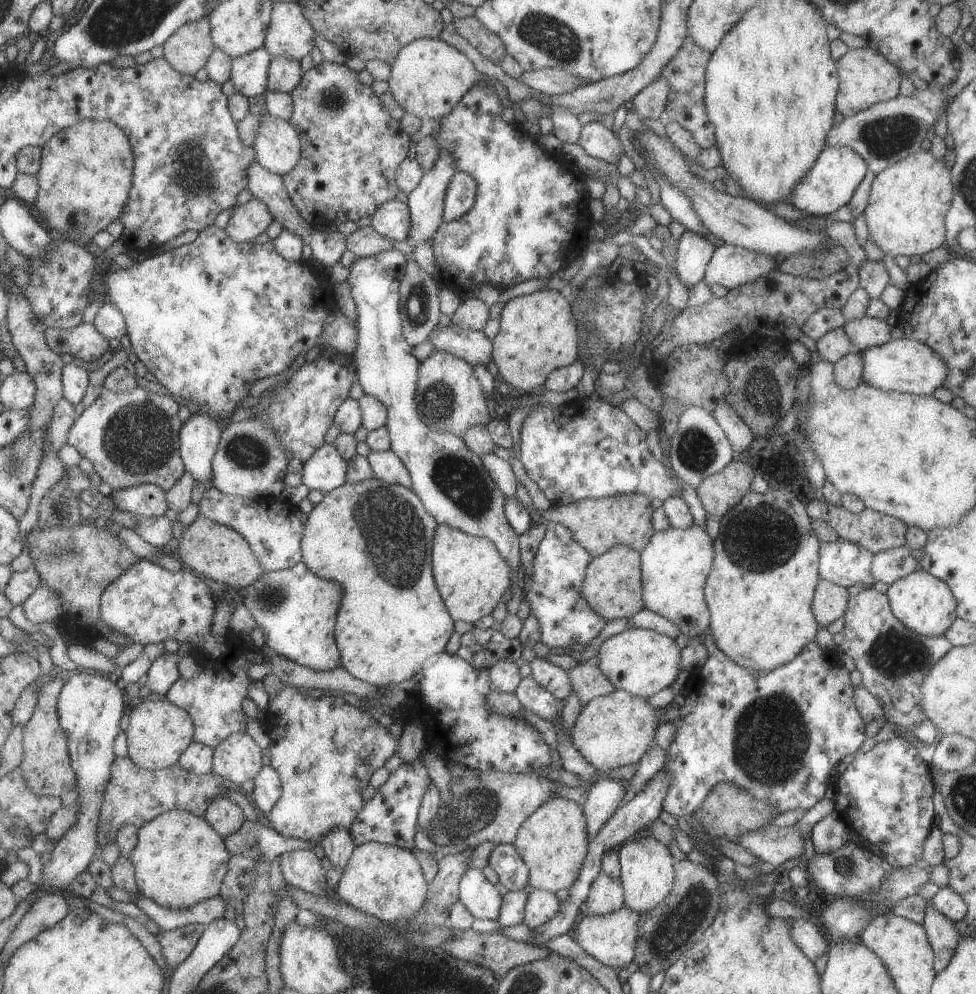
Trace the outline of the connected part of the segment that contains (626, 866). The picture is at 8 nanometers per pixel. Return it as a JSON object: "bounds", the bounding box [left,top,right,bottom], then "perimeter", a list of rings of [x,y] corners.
{"bounds":[618,832,675,913],"perimeter":[[[647,832],[639,833],[618,848],[620,883],[624,890],[624,905],[642,913],[655,908],[667,896],[674,881],[675,860],[667,847]]]}

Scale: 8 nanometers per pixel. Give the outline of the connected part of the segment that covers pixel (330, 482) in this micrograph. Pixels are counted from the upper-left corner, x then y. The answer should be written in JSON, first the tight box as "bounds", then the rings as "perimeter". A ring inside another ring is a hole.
{"bounds":[299,443,347,494],"perimeter":[[[324,443],[307,461],[299,465],[301,483],[309,491],[321,491],[325,494],[345,483],[347,464],[332,445]]]}

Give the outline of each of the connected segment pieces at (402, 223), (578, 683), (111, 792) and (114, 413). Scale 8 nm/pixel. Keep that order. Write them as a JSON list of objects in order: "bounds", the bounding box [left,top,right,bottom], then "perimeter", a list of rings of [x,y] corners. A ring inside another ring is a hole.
[{"bounds":[370,200,411,241],"perimeter":[[[391,200],[381,204],[371,216],[370,228],[391,241],[403,241],[409,234],[411,220],[407,204]]]},{"bounds":[567,657,615,706],"perimeter":[[[596,657],[578,661],[567,674],[572,693],[577,694],[581,706],[585,706],[595,697],[610,694],[615,690],[599,670]]]},{"bounds":[96,758,232,849],"perimeter":[[[119,758],[111,764],[109,780],[105,782],[105,790],[101,796],[101,809],[99,812],[98,830],[96,840],[98,849],[114,841],[117,830],[122,825],[132,825],[136,830],[143,824],[150,822],[160,813],[169,810],[186,811],[197,817],[204,817],[209,804],[225,794],[232,788],[229,782],[225,782],[217,774],[195,775],[181,766],[172,765],[168,768],[147,771],[138,768],[129,758]]]},{"bounds":[65,385,184,492],"perimeter":[[[136,385],[131,392],[121,393],[111,392],[103,387],[95,401],[87,406],[69,426],[65,443],[75,448],[81,457],[87,459],[101,481],[109,485],[112,490],[148,483],[155,484],[166,492],[184,474],[178,440],[182,423],[177,417],[177,410],[177,402],[157,387],[143,389]]]}]

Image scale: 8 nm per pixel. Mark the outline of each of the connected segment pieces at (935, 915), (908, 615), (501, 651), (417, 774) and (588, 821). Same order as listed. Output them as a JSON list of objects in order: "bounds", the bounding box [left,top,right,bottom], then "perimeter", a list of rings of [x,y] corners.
[{"bounds":[921,901,960,972],"perimeter":[[[927,901],[921,924],[933,952],[933,971],[941,972],[949,964],[951,956],[955,954],[955,946],[960,940],[955,923],[945,918],[941,912],[937,912]]]},{"bounds":[884,569,956,638],"perimeter":[[[921,569],[889,584],[884,594],[891,613],[905,628],[919,636],[935,638],[943,635],[956,620],[956,603],[949,588],[941,580]]]},{"bounds":[456,627,524,670],"perimeter":[[[472,627],[461,634],[456,656],[469,662],[475,670],[489,669],[499,660],[516,664],[524,662],[521,652],[524,648],[518,638],[507,639],[497,628],[477,629]]]},{"bounds":[349,758,429,851],"perimeter":[[[417,758],[415,762],[402,762],[401,766],[389,774],[385,784],[375,789],[373,798],[365,801],[363,808],[353,818],[349,828],[353,845],[377,842],[409,851],[413,850],[415,848],[415,824],[418,824],[421,796],[425,788],[429,786],[429,780],[420,758]]]},{"bounds":[581,778,625,834],"perimeter":[[[603,778],[586,788],[586,800],[581,804],[585,832],[597,834],[613,812],[622,804],[625,788],[618,779]]]}]

